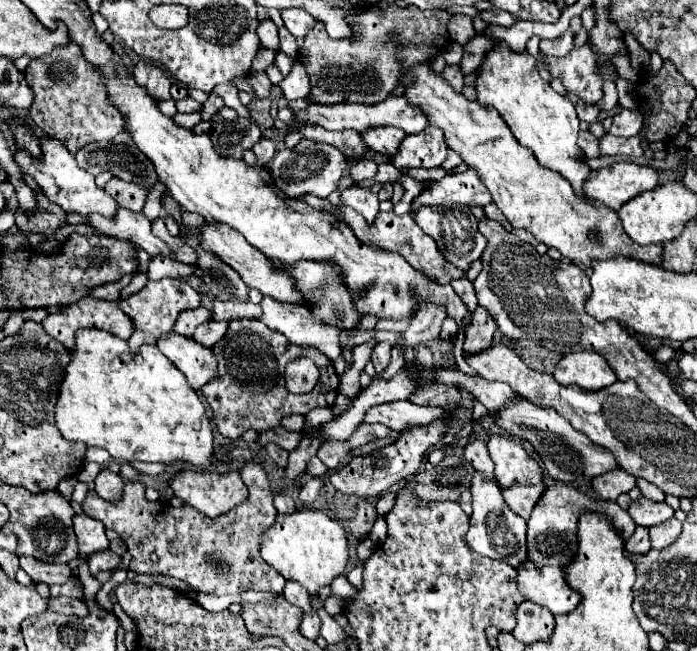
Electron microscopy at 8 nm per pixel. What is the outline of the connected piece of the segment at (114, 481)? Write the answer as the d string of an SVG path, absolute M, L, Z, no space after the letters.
M103 469L97 479L95 479L95 491L99 497L107 499L107 501L117 501L123 495L123 485L125 481L121 479L121 475L115 475L109 469Z

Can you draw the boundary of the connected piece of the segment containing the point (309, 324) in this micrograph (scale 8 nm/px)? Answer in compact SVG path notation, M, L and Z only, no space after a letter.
M267 295L263 297L261 301L261 307L263 307L263 315L261 315L261 321L273 329L273 331L279 331L283 333L291 343L299 345L299 347L315 347L319 349L323 355L327 355L331 361L335 361L341 353L341 345L339 345L339 337L341 337L341 329L339 327L333 327L333 325L327 325L323 323L317 315L313 315L313 311L309 311L307 307L293 307L289 303L281 303L281 301L275 301L275 299L269 299Z

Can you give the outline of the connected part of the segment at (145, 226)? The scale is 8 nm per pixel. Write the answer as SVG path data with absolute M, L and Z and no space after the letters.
M121 209L117 211L117 219L105 219L103 215L89 215L89 219L81 219L81 215L67 215L67 219L71 225L89 223L103 235L133 241L139 247L143 247L151 257L155 257L157 253L171 255L165 243L151 233L151 221L143 213Z

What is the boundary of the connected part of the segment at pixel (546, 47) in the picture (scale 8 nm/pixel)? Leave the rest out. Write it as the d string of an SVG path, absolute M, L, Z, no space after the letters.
M571 23L569 29L555 41L541 41L539 49L543 55L553 55L553 57L563 57L573 49L573 33L579 29L579 25Z

